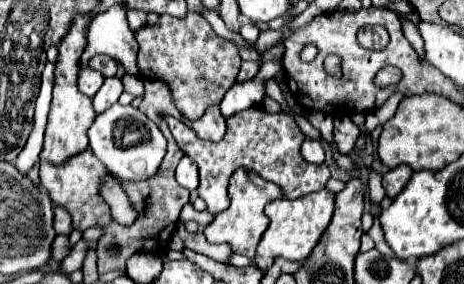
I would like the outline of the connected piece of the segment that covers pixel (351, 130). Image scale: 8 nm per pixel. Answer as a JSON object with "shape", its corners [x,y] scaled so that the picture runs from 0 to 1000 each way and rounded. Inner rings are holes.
{"shape":[[[754,408],[720,415],[720,493],[724,493],[733,535],[750,542],[763,521],[767,493],[772,493],[772,472],[776,472],[776,458],[754,423]]]}

